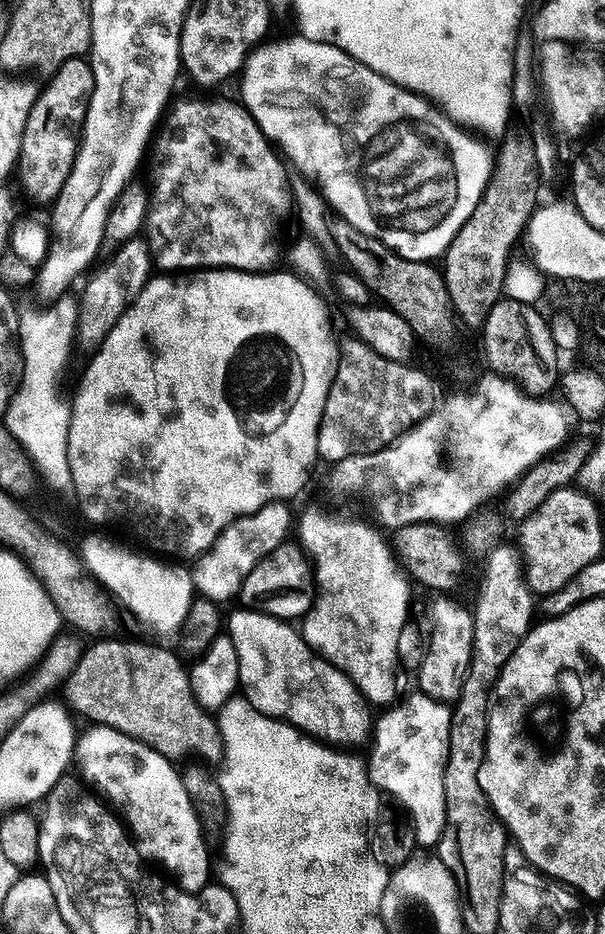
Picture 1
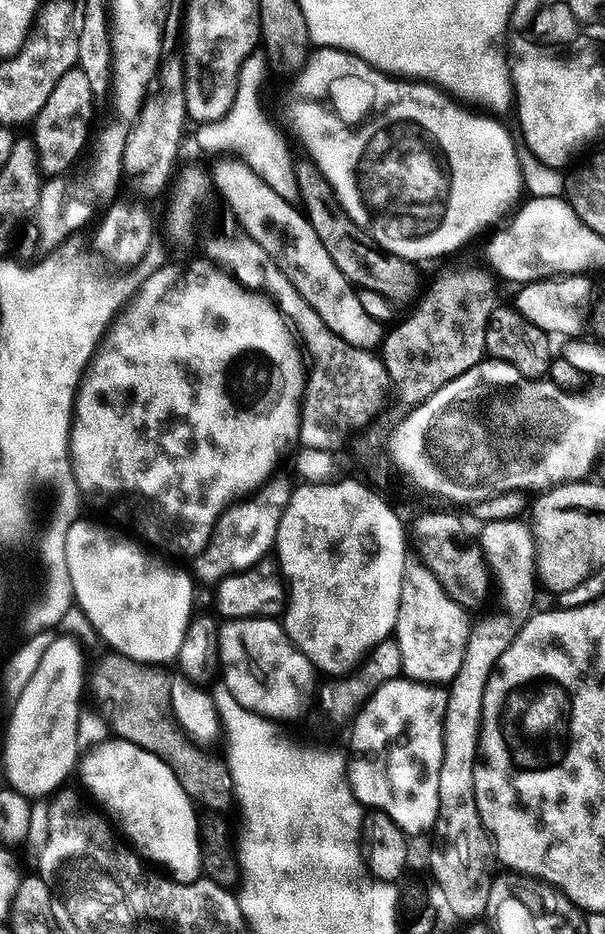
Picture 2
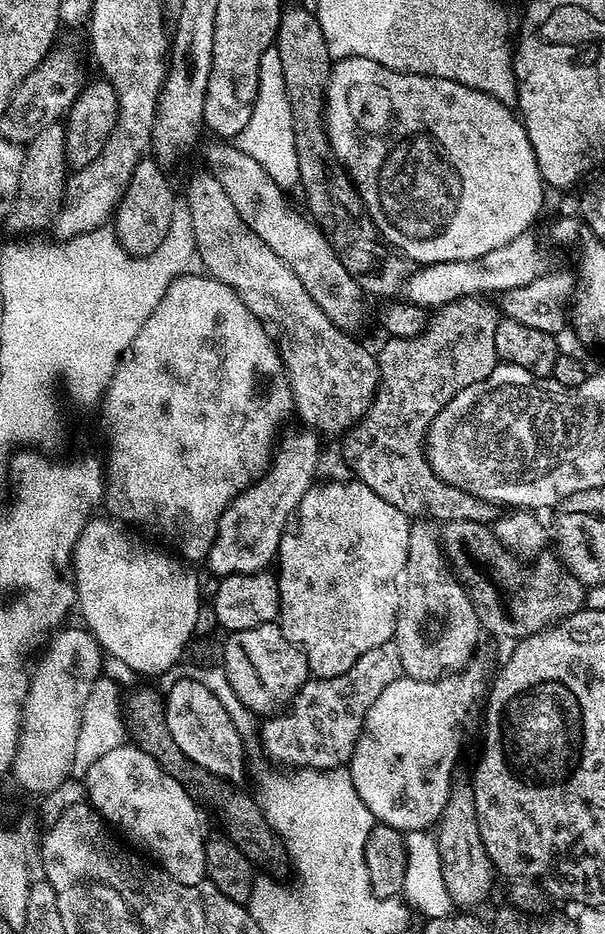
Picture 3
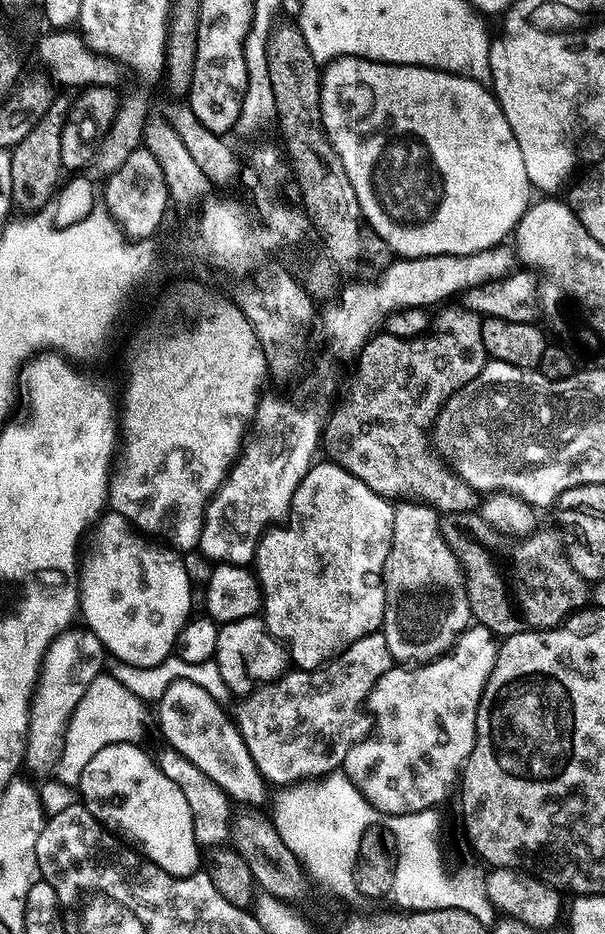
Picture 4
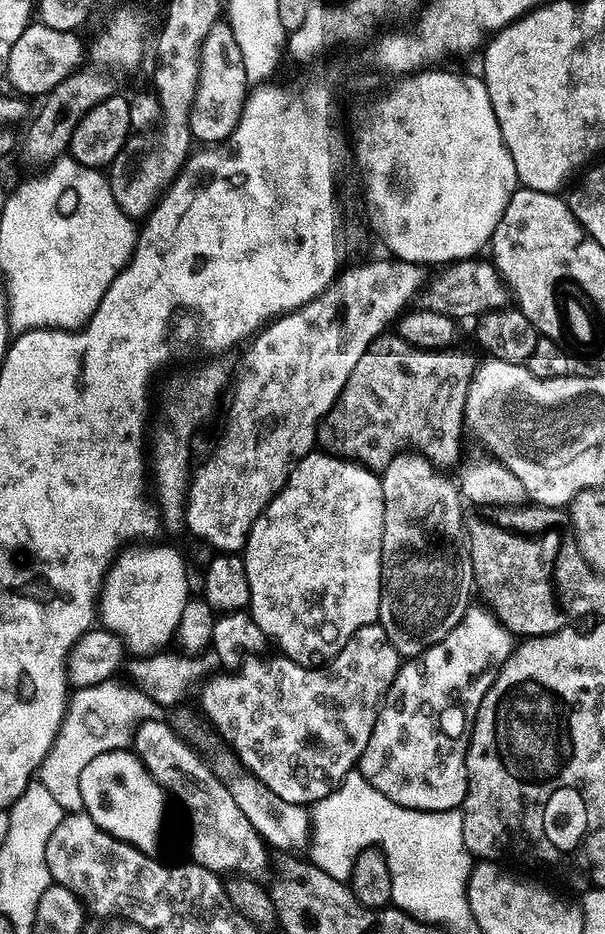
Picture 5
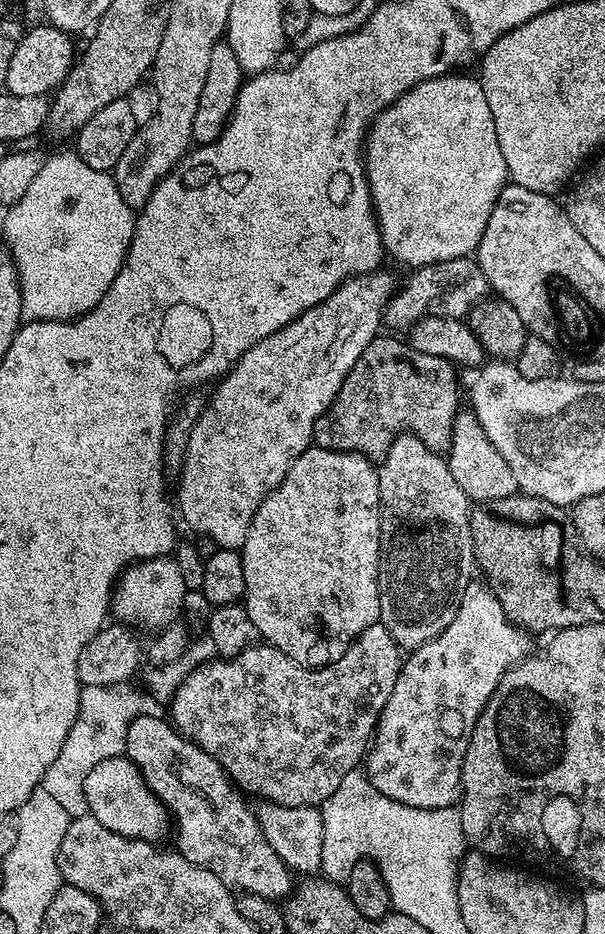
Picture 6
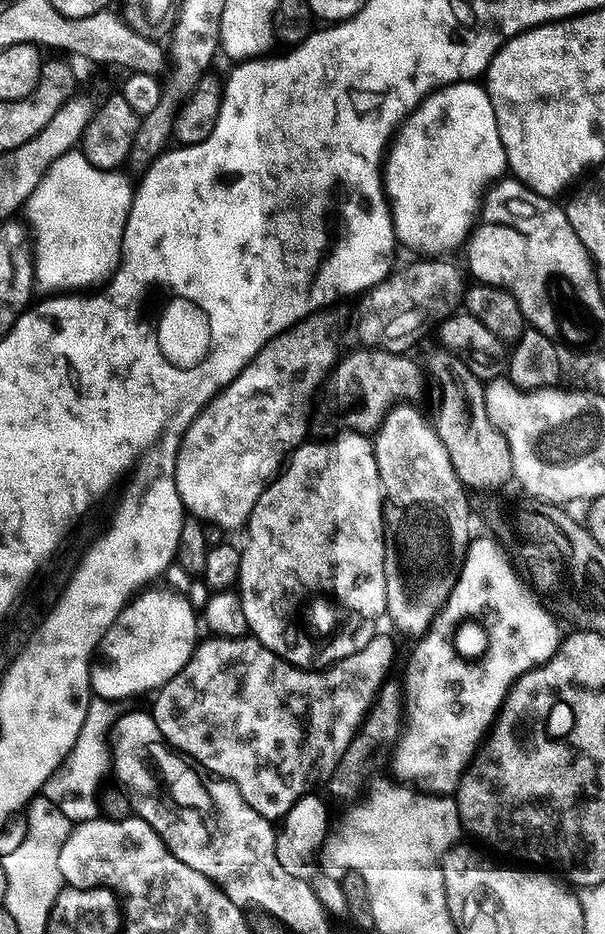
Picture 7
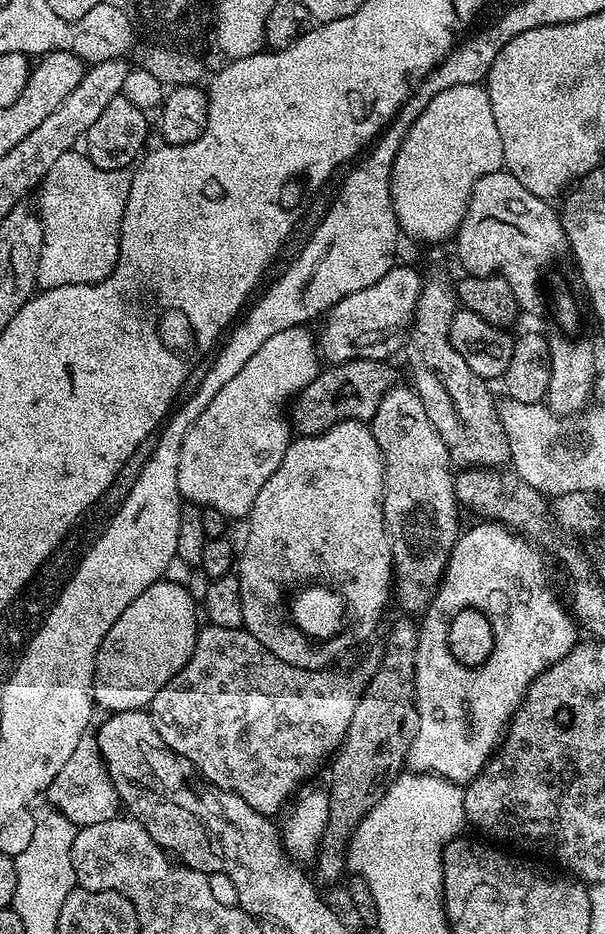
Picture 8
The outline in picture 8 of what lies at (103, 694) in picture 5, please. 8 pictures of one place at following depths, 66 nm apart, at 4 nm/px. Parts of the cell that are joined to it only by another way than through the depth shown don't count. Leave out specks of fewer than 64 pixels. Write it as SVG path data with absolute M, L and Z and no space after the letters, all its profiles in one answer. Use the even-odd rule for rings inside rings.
M84 732L79 740L78 749L70 754L69 761L58 770L44 796L51 807L66 815L66 818L74 822L78 828L97 825L98 822L115 820L119 817L122 810L121 800L100 756L95 733Z

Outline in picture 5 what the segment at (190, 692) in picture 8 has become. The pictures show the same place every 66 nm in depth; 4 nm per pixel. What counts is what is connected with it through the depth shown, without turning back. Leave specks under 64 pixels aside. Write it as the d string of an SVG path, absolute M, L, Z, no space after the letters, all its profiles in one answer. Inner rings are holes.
M377 622L370 626L362 626L362 630L358 630L353 634L352 638L346 642L346 646L342 646L342 650L334 659L318 668L307 668L301 664L295 664L294 661L283 654L276 654L273 660L252 659L256 658L245 659L236 671L231 674L224 674L228 676L213 675L199 689L199 691L201 690L200 702L204 706L202 708L203 713L207 716L209 723L213 725L216 732L231 746L231 749L238 755L245 767L256 775L262 783L274 790L274 793L278 794L283 801L314 806L322 798L329 796L338 787L344 776L359 765L362 750L366 750L366 742L370 742L370 734L377 731L376 715L380 713L380 702L388 693L388 687L394 682L394 678L400 669L402 658L398 654L398 650L394 650L390 638L386 638L386 630Z

